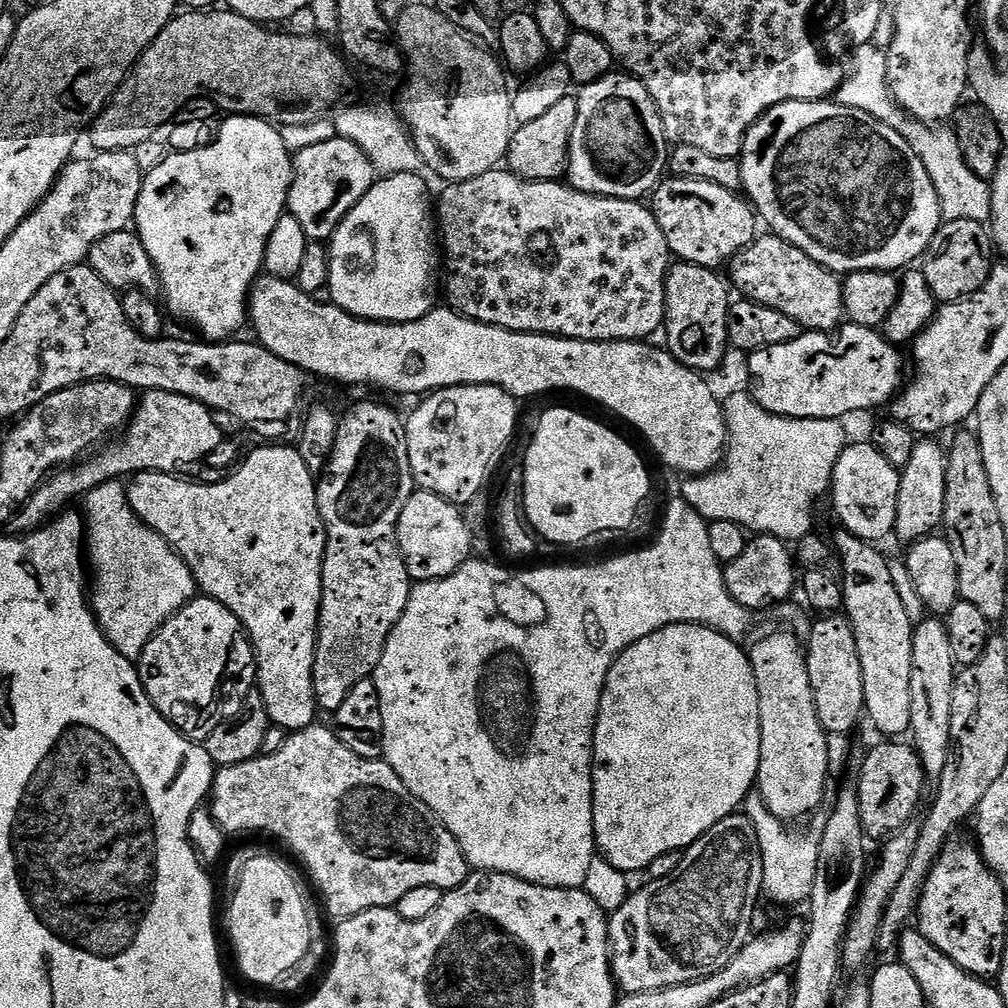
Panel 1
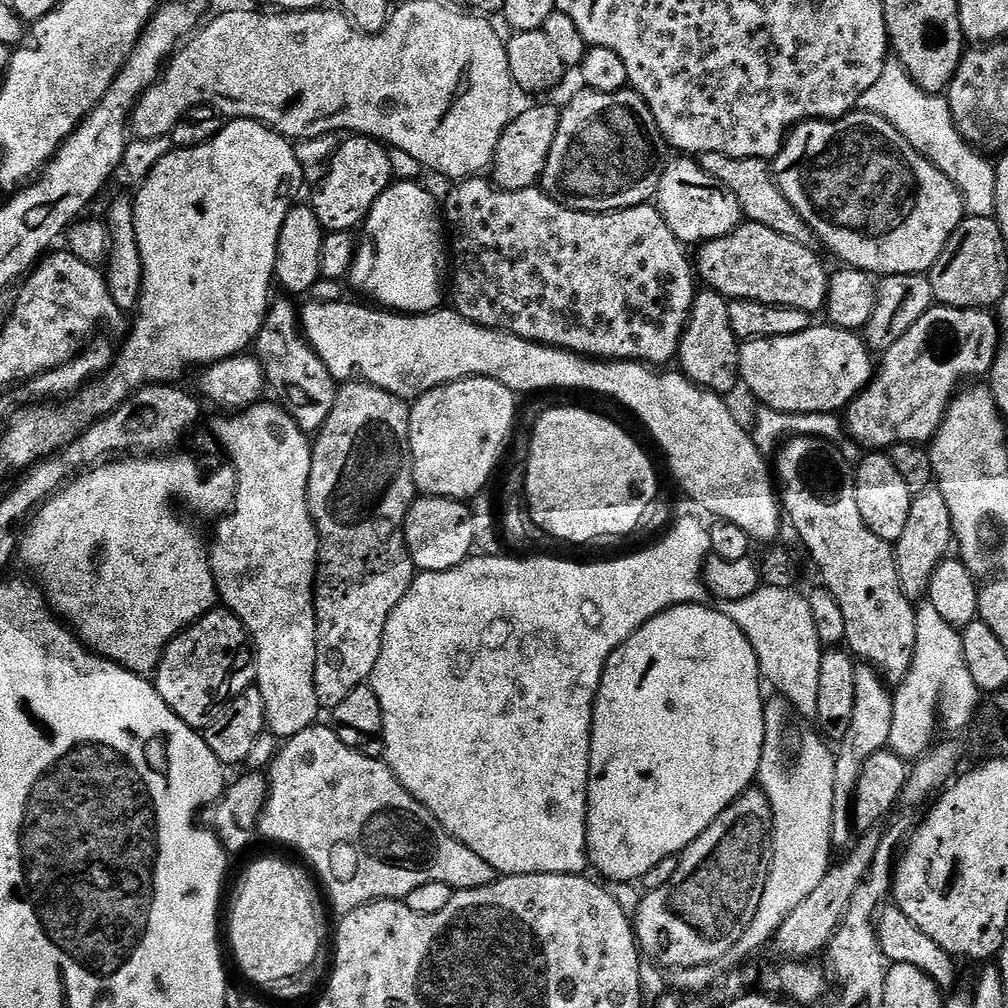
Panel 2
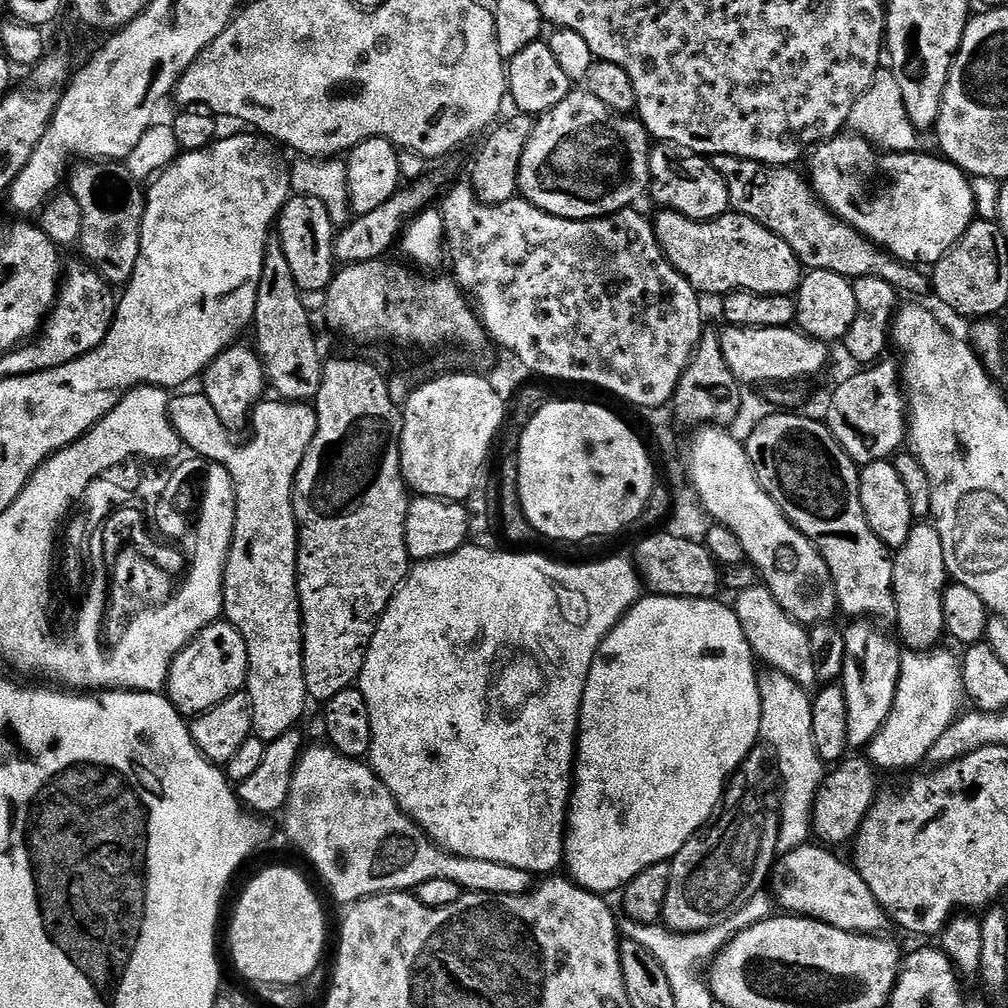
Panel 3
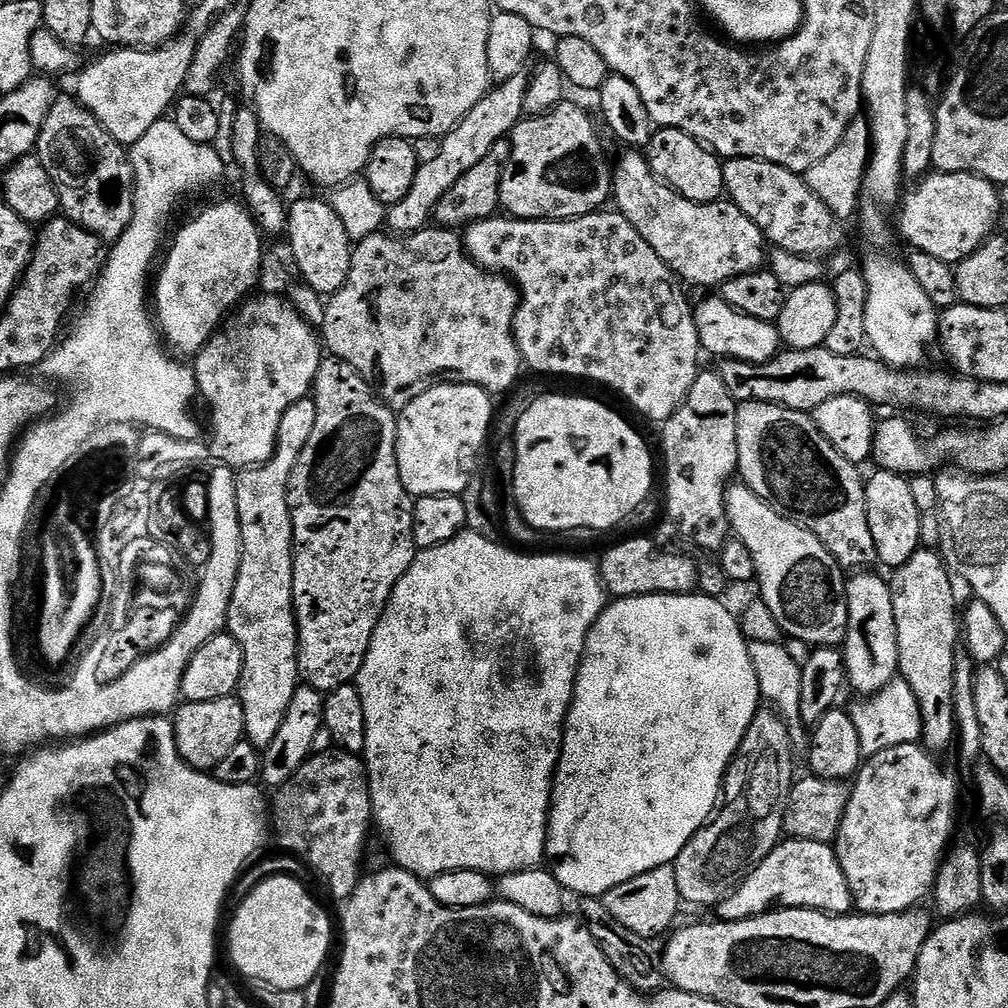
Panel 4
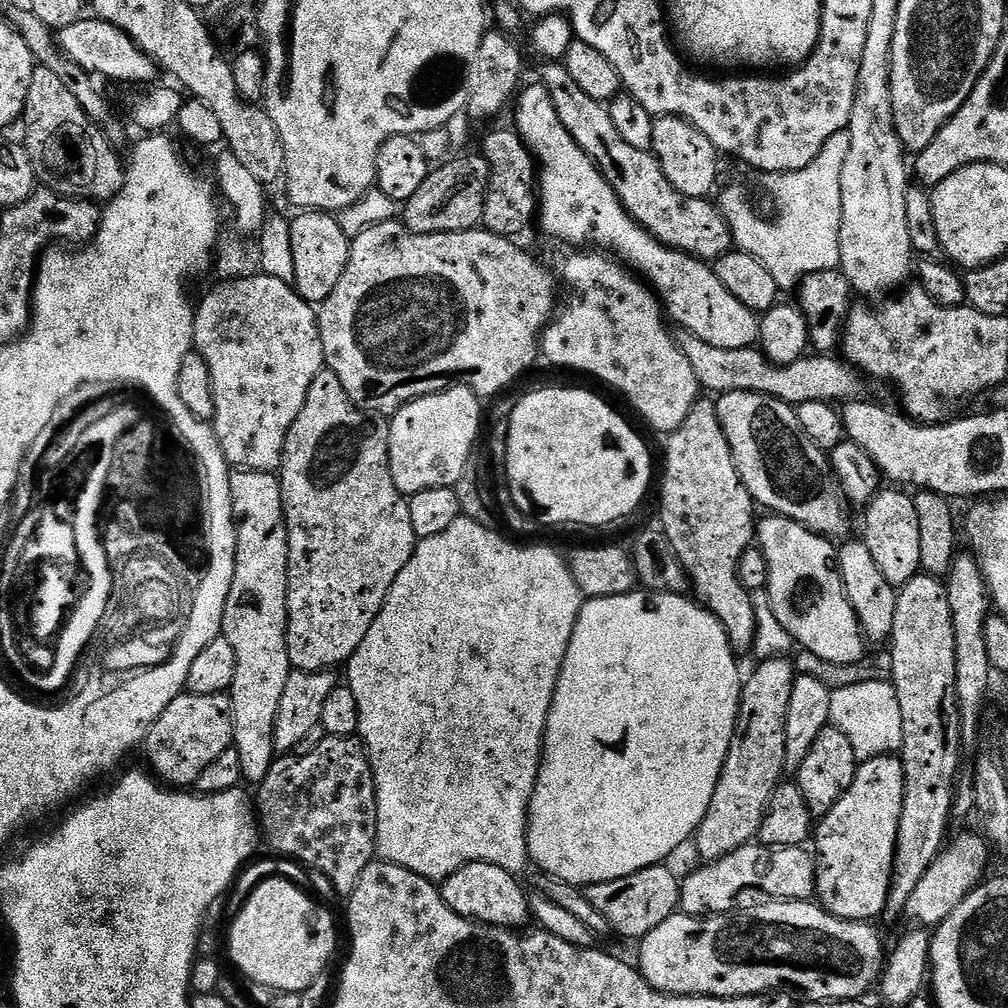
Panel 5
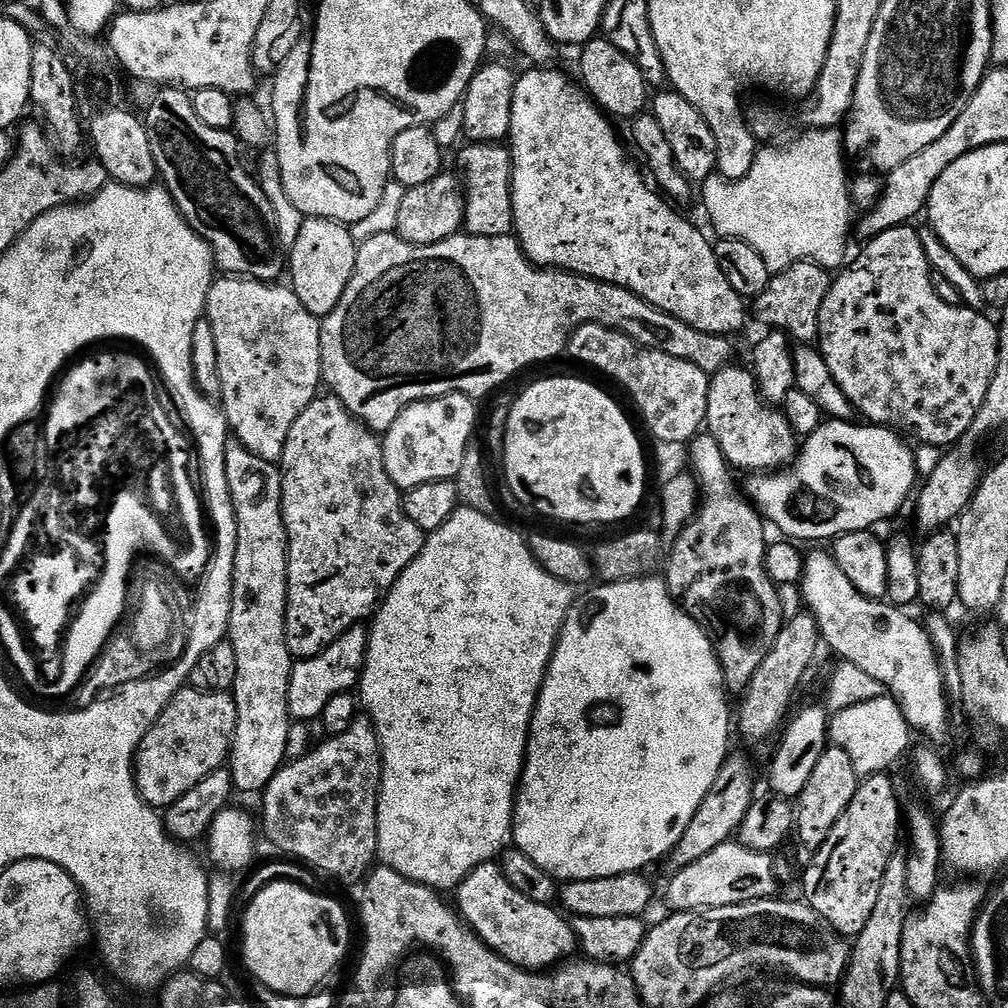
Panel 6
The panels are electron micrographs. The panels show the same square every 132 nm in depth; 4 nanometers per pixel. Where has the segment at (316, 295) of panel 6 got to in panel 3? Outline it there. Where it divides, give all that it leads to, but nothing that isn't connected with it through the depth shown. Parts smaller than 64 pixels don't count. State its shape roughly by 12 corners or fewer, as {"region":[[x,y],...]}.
{"region":[[318,198],[280,210],[280,245],[301,293],[323,293],[338,232]]}

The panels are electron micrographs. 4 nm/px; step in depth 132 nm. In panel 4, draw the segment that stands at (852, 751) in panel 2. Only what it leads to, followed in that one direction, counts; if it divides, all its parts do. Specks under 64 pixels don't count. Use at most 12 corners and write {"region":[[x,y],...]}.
{"region":[[872,571],[844,585],[842,645],[864,698],[900,670],[892,585]]}

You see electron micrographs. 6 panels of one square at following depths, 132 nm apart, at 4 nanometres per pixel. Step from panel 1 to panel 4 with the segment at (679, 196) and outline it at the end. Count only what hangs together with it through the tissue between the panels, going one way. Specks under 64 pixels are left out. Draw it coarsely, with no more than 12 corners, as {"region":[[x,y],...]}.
{"region":[[657,127],[655,176],[690,202],[725,195],[721,157],[690,134]]}

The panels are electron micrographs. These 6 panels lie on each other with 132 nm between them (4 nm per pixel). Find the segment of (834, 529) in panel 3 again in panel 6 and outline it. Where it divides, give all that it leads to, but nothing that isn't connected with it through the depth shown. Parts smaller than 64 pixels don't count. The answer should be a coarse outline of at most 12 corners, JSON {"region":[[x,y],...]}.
{"region":[[747,367],[711,373],[707,435],[733,469],[791,465],[798,437]]}

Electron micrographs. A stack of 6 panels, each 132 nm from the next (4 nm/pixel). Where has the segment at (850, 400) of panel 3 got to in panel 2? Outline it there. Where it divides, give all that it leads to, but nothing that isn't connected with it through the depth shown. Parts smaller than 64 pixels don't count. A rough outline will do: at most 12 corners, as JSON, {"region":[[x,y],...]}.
{"region":[[934,306],[843,413],[868,448],[927,445],[991,373],[991,311]]}

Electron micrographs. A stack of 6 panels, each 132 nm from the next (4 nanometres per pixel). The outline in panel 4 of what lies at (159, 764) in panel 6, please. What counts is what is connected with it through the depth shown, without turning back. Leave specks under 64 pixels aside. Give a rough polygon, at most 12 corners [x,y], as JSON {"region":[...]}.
{"region":[[235,695],[184,702],[172,720],[178,754],[211,773],[245,739]]}

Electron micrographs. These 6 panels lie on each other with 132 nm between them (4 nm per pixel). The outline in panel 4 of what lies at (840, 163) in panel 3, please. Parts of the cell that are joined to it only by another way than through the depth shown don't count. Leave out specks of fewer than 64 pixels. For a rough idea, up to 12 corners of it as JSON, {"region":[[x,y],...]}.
{"region":[[972,172],[903,193],[900,236],[955,266],[993,235],[1000,198]]}

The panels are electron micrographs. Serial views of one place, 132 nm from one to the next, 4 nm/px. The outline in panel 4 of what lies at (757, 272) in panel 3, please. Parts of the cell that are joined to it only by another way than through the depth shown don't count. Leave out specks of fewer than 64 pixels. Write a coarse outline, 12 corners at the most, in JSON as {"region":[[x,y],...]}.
{"region":[[643,151],[611,199],[681,281],[716,290],[765,267],[762,230],[727,198],[682,198]]}

